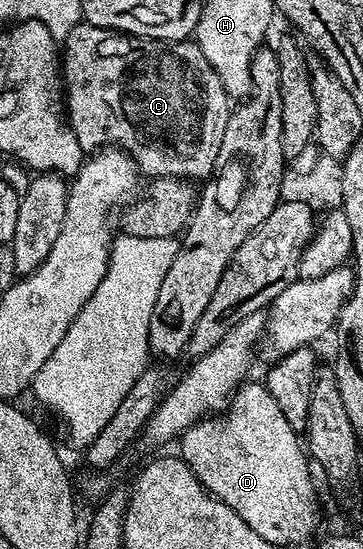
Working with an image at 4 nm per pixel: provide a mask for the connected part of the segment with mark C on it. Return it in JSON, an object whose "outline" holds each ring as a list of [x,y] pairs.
{"outline":[[[88,23],[77,24],[70,34],[63,40],[63,93],[67,98],[67,120],[73,129],[75,139],[79,139],[79,147],[82,154],[92,155],[106,147],[124,149],[133,158],[134,165],[146,178],[180,177],[183,179],[183,171],[189,171],[189,164],[193,161],[193,143],[201,139],[221,137],[225,130],[225,119],[231,112],[231,99],[225,93],[223,83],[219,83],[219,77],[207,63],[207,55],[197,45],[196,40],[183,41],[154,41],[143,37],[131,37],[127,33],[114,33],[103,27],[95,27]]]}

